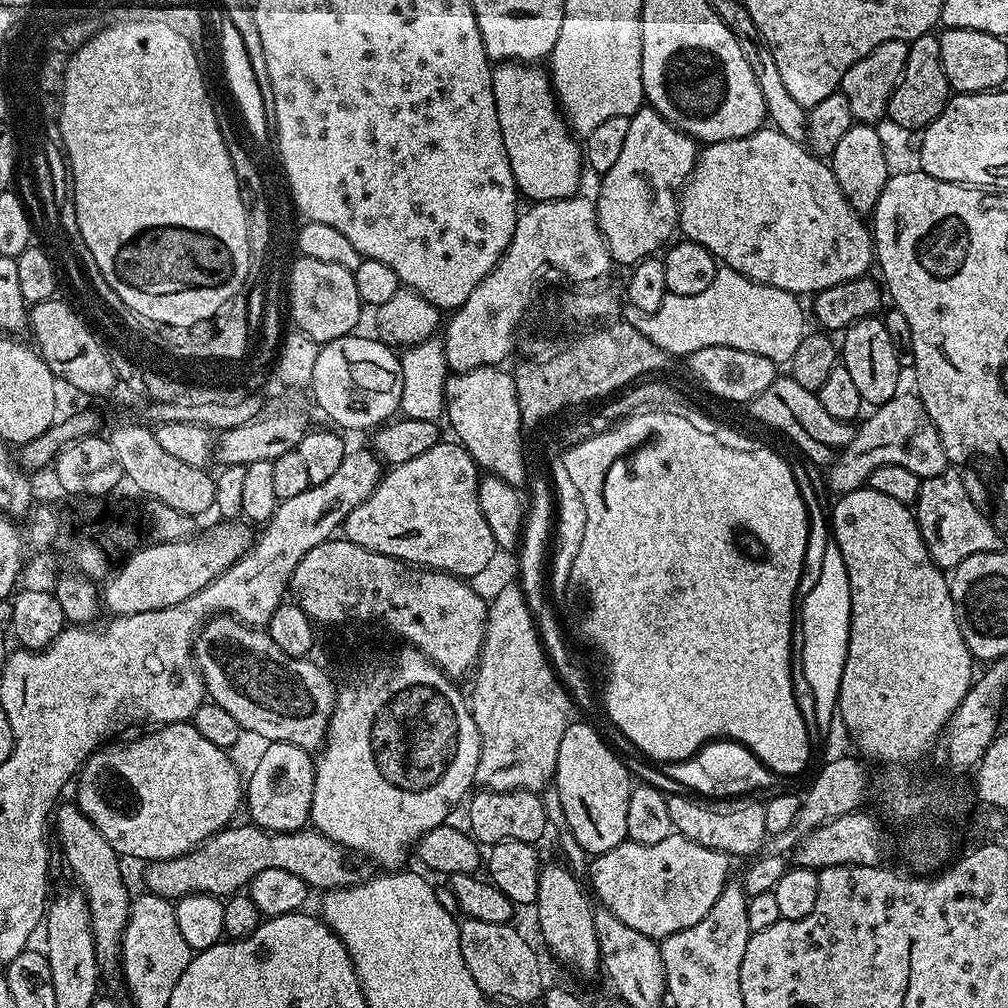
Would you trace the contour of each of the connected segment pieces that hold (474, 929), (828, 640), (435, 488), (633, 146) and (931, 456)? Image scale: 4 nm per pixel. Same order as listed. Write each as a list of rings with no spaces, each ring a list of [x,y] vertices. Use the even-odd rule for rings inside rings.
[[[465,919],[460,924],[460,945],[462,946],[462,958],[466,958],[466,970],[470,970],[474,982],[484,995],[496,1000],[513,1000],[516,1004],[532,1004],[541,999],[545,991],[544,976],[540,973],[540,960],[536,952],[515,932],[512,924],[495,924],[494,922],[478,922]]]
[[[830,540],[826,546],[823,557],[820,577],[812,588],[810,594],[803,598],[798,614],[798,632],[802,634],[802,646],[798,648],[798,658],[802,662],[803,673],[814,693],[814,714],[817,715],[818,730],[820,735],[826,736],[832,722],[835,723],[839,709],[839,697],[842,680],[842,670],[849,644],[849,618],[850,614],[850,580],[846,571],[845,562],[841,551],[835,541]]]
[[[437,446],[426,450],[424,456],[410,458],[408,464],[397,464],[391,470],[385,471],[370,498],[366,498],[366,502],[362,502],[362,506],[358,506],[344,520],[342,532],[346,539],[408,566],[446,572],[450,576],[461,578],[478,575],[480,568],[487,566],[488,560],[498,556],[498,549],[494,538],[488,535],[486,522],[480,519],[474,476],[472,480],[472,457],[459,446],[444,447]]]
[[[647,106],[629,116],[628,121],[630,131],[626,133],[626,142],[622,145],[614,166],[610,166],[610,170],[599,177],[600,189],[597,190],[596,196],[594,195],[594,203],[598,226],[602,230],[608,253],[612,255],[613,261],[617,265],[635,266],[641,260],[647,260],[653,254],[659,253],[673,239],[672,232],[674,236],[680,218],[678,193],[692,175],[692,167],[696,164],[698,155],[698,144],[692,137],[666,122],[662,114]]]
[[[901,391],[873,412],[876,413],[861,428],[853,431],[850,446],[827,465],[828,484],[836,494],[865,487],[878,466],[906,466],[906,470],[914,470],[914,474],[922,478],[941,476],[946,471],[950,462],[944,453],[942,438],[938,438],[938,430],[934,422],[930,422],[930,414],[926,414],[915,391]]]

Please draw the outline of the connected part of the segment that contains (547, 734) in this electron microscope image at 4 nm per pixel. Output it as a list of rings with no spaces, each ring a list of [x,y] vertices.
[[[512,582],[512,584],[506,585],[505,588],[498,589],[496,597],[491,597],[491,599],[488,600],[488,625],[484,631],[484,646],[480,651],[479,661],[474,669],[474,677],[475,676],[476,685],[472,688],[472,696],[470,692],[470,707],[472,709],[472,717],[474,718],[474,726],[478,726],[478,734],[480,735],[480,753],[478,754],[476,784],[479,785],[481,789],[490,792],[543,793],[545,789],[553,783],[556,775],[558,746],[562,746],[562,734],[569,726],[570,717],[568,717],[568,715],[571,714],[572,710],[574,711],[574,704],[569,697],[568,689],[562,685],[560,677],[548,659],[545,646],[540,640],[540,634],[532,618],[530,606],[527,605],[526,598],[523,596],[523,590],[520,588],[519,583]]]

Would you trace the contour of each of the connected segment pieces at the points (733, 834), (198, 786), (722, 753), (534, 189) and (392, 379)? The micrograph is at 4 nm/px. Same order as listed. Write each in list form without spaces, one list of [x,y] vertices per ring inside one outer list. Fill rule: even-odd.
[[[682,795],[686,796],[668,796],[670,822],[673,829],[679,835],[690,838],[690,842],[698,842],[698,846],[725,852],[730,858],[752,858],[765,847],[768,831],[763,803],[740,804],[737,808],[707,808],[704,804],[695,804],[691,795]]]
[[[190,723],[183,724],[166,724],[157,727],[155,730],[148,730],[145,736],[140,736],[137,740],[132,740],[129,744],[112,744],[101,746],[84,761],[79,773],[76,784],[76,796],[74,803],[82,810],[82,814],[86,814],[86,818],[97,828],[102,834],[102,838],[106,838],[106,842],[110,842],[110,846],[121,857],[133,856],[136,860],[144,860],[143,862],[151,862],[154,860],[169,860],[170,858],[178,858],[182,854],[195,850],[203,840],[209,840],[218,832],[224,831],[237,819],[236,811],[241,811],[242,805],[246,800],[246,784],[240,780],[240,772],[236,769],[236,764],[231,760],[229,753],[223,748],[214,746],[214,742],[209,742],[207,738],[202,738],[202,734],[198,734],[198,730]]]
[[[725,739],[709,741],[690,759],[665,763],[663,768],[665,776],[686,787],[683,789],[712,798],[748,794],[764,790],[776,782],[775,773],[769,771],[752,751],[743,744]]]
[[[500,62],[492,69],[492,89],[494,90],[494,106],[498,110],[498,126],[502,126],[502,142],[506,146],[506,154],[510,158],[510,170],[514,174],[517,193],[521,197],[529,196],[527,199],[532,202],[541,200],[568,200],[571,196],[577,195],[580,188],[580,164],[582,168],[582,148],[577,137],[570,131],[570,125],[560,107],[560,101],[556,99],[556,92],[552,88],[552,78],[543,67],[532,62]]]
[[[349,334],[320,345],[318,359],[314,362],[310,393],[316,399],[317,406],[340,430],[375,430],[400,412],[402,366],[399,355],[383,340],[371,340],[368,336],[360,335]]]

